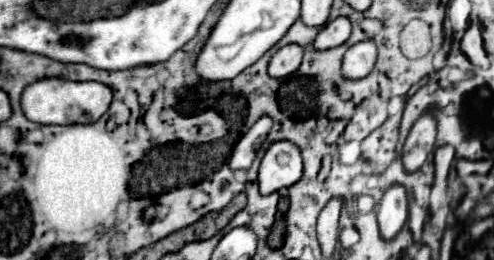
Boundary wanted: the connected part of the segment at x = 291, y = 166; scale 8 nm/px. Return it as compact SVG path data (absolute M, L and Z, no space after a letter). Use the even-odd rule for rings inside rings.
M276 141L268 147L262 157L258 183L260 193L270 195L280 189L288 189L302 177L302 155L300 149L290 141Z

